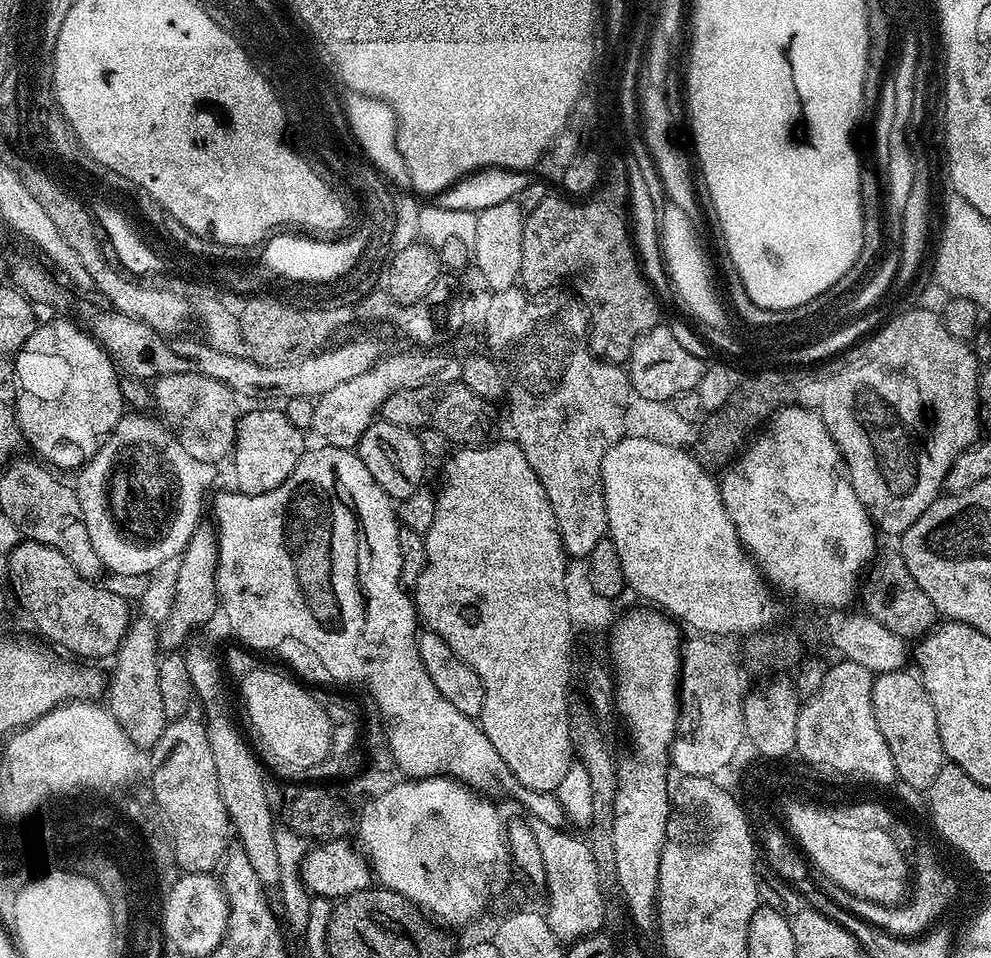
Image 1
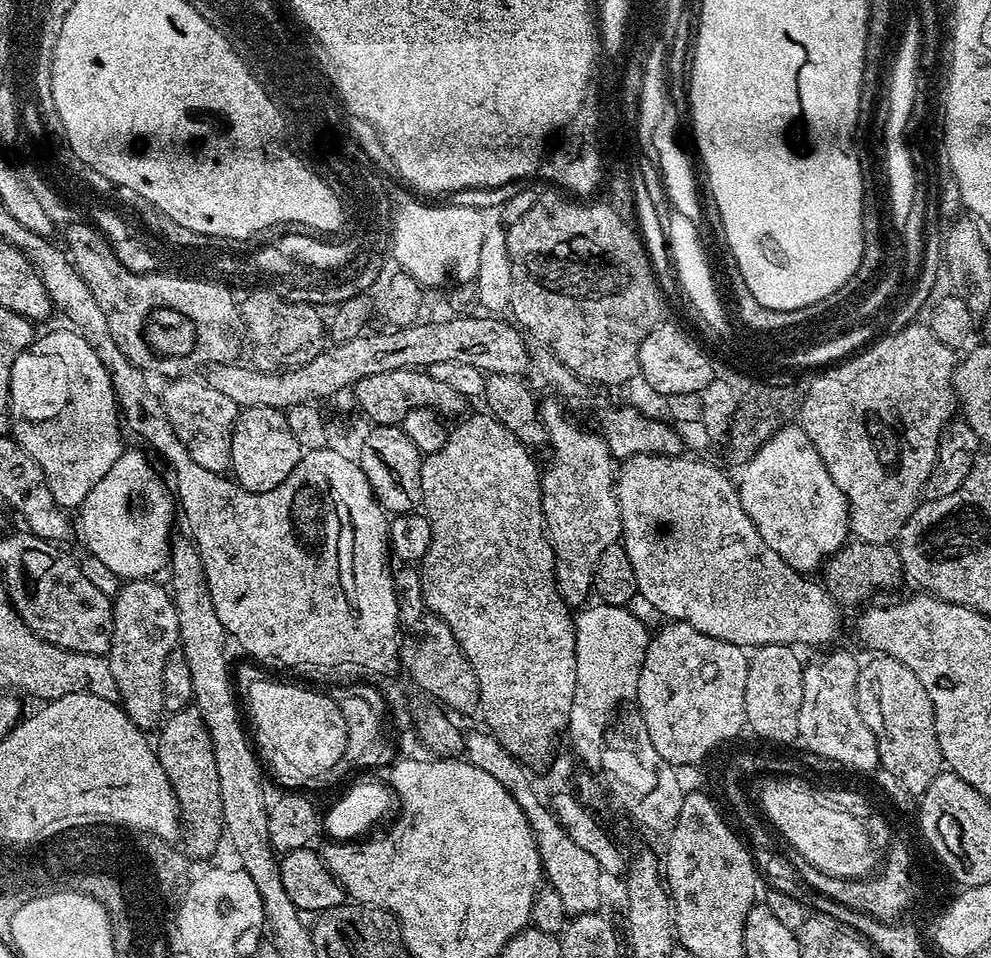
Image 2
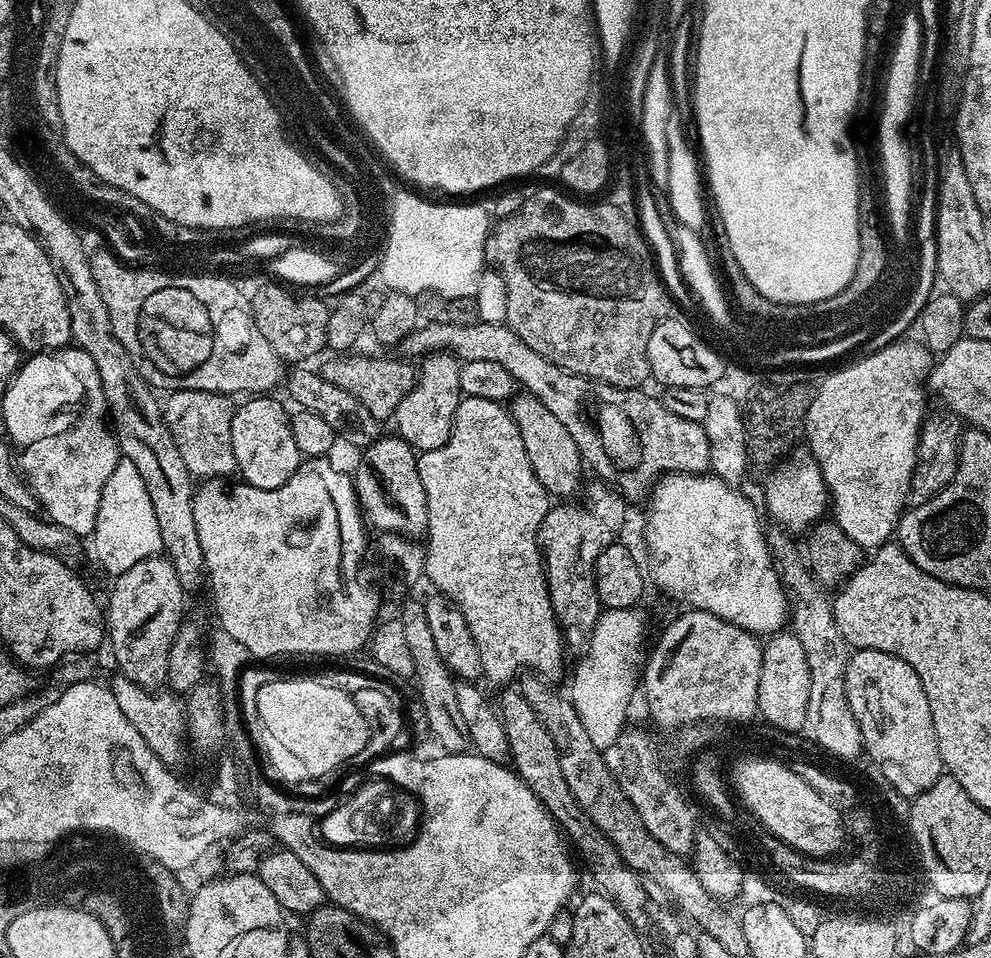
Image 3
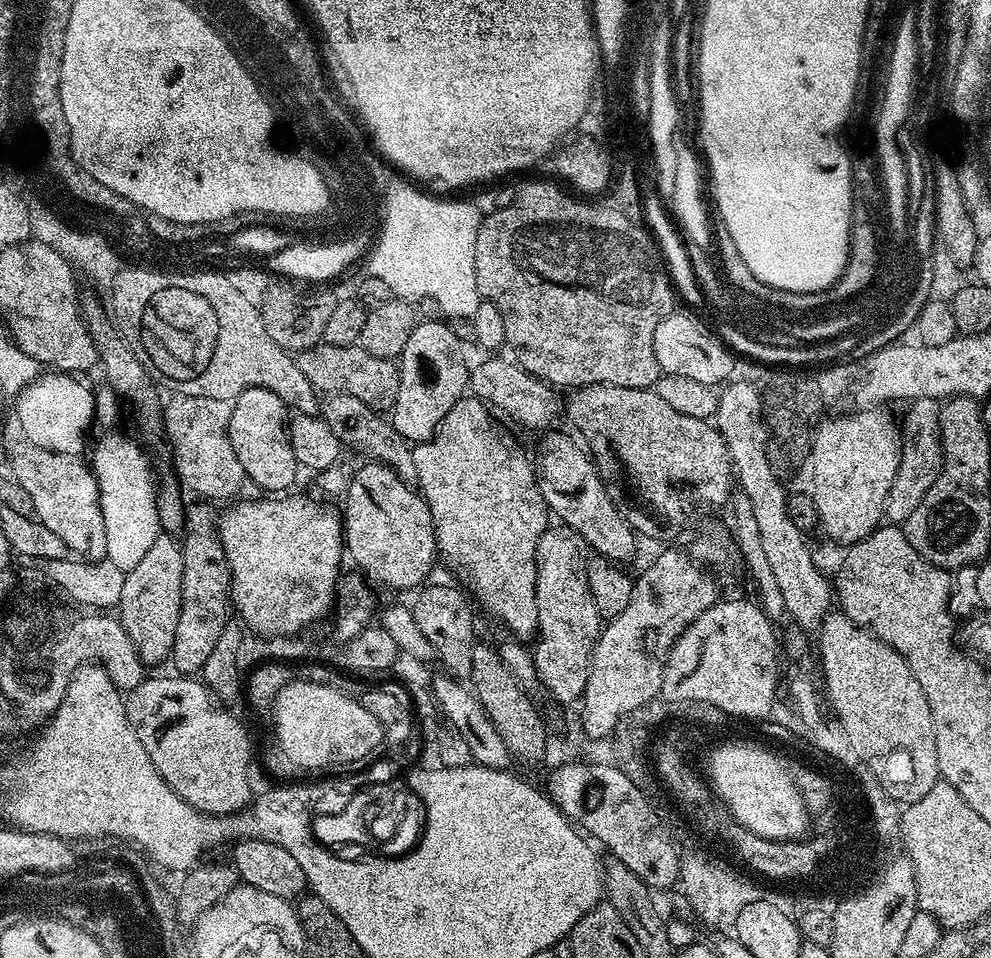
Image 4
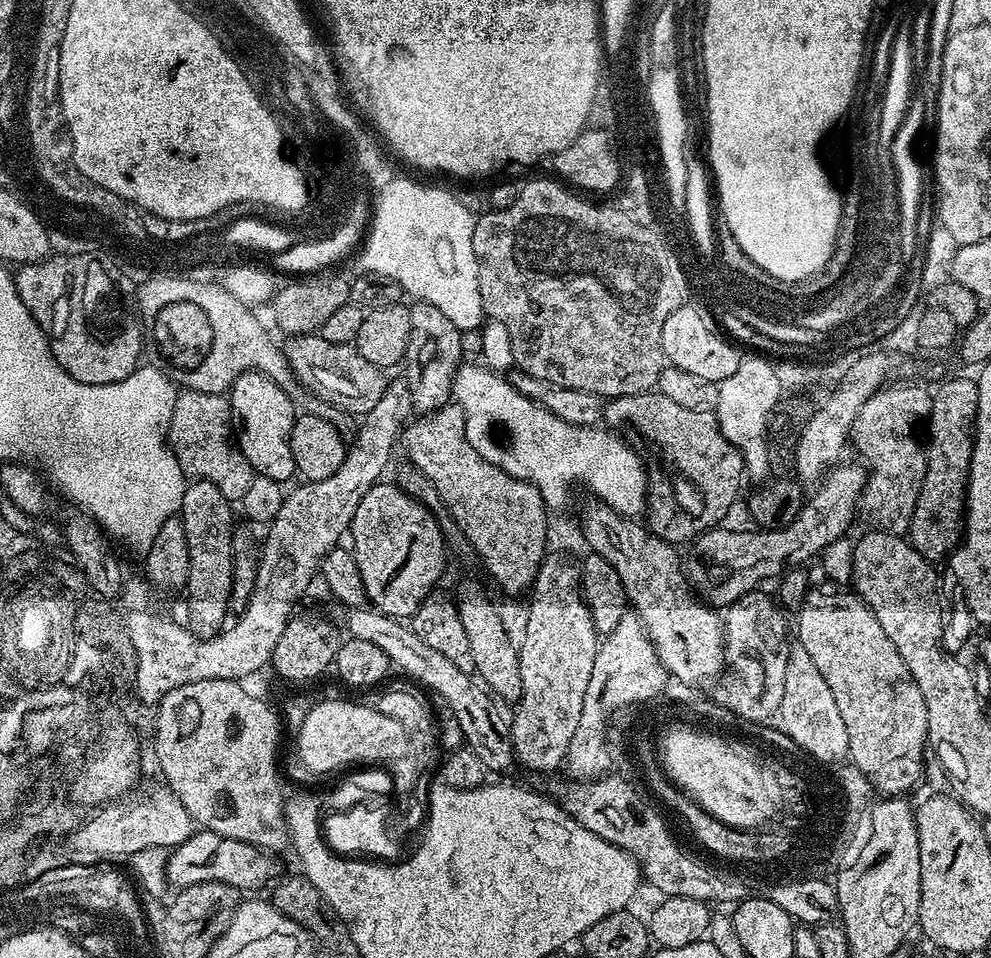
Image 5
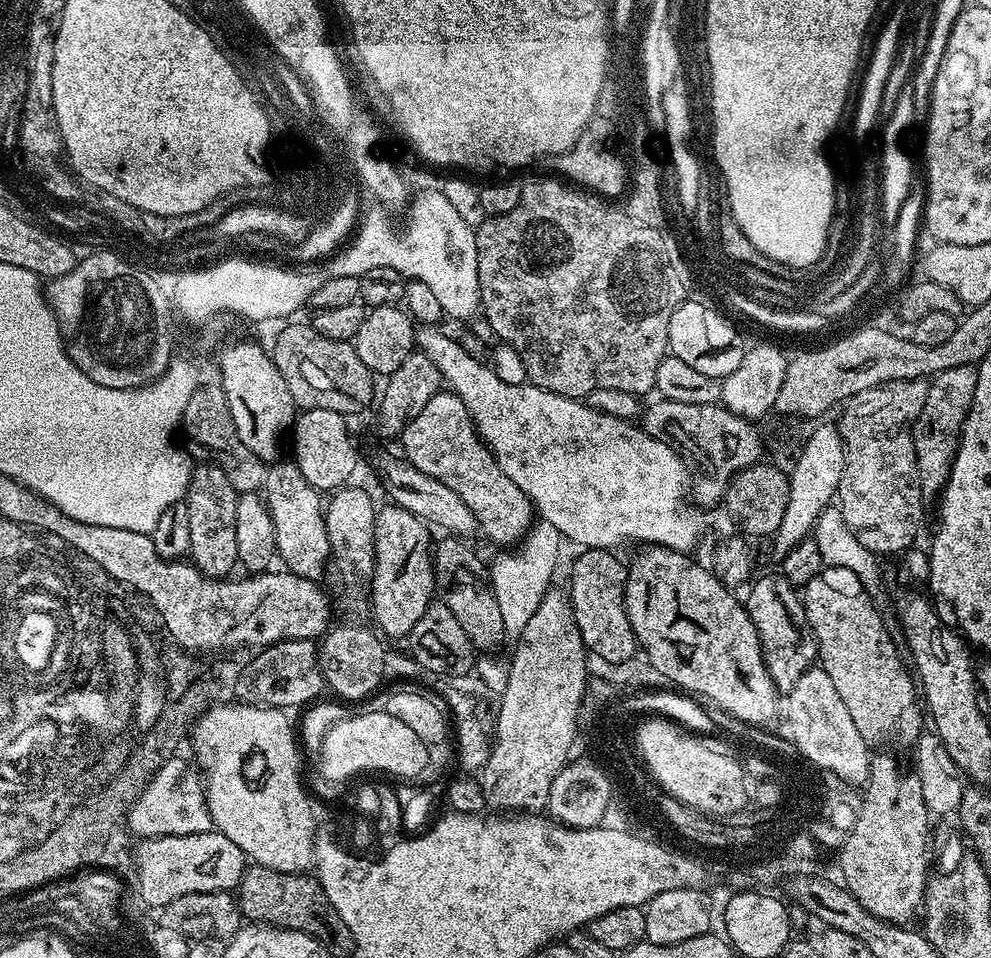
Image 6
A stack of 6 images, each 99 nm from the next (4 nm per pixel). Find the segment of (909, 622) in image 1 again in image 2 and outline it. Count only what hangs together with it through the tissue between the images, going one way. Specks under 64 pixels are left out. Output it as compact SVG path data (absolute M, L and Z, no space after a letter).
M851 539L825 561L822 583L837 605L863 605L880 590L890 590L904 580L899 549L893 544L866 543L865 540Z

